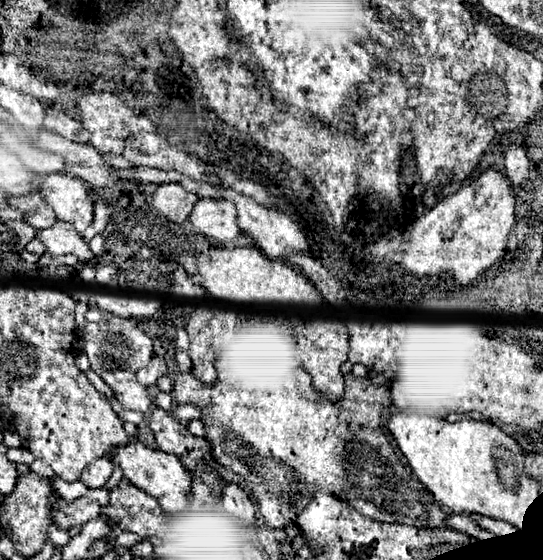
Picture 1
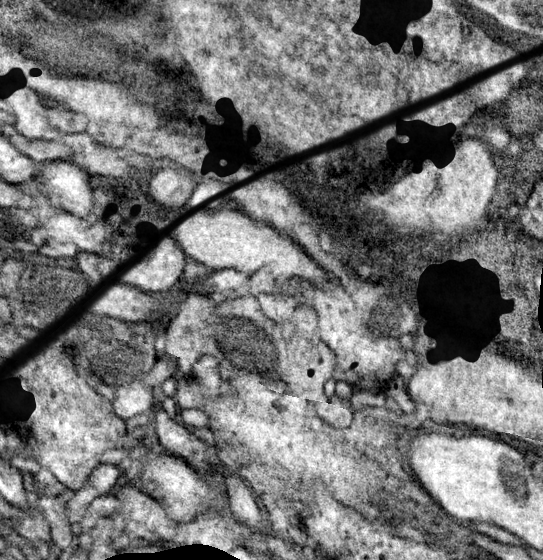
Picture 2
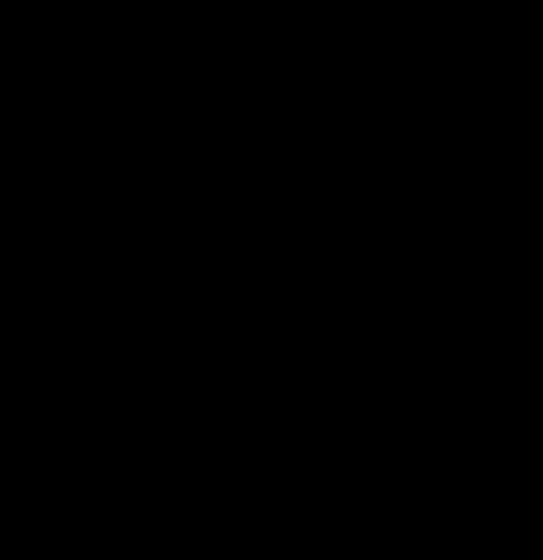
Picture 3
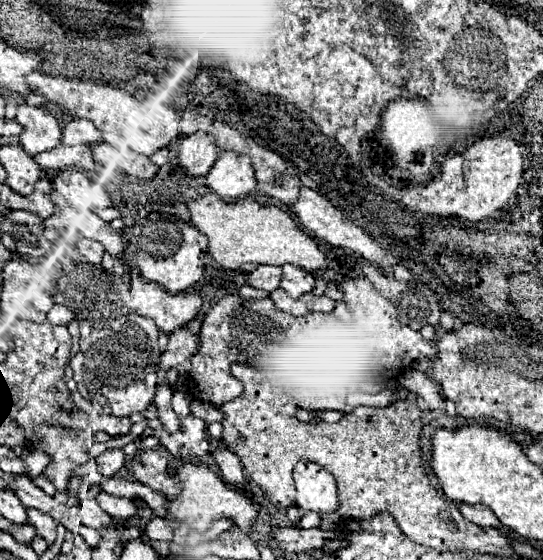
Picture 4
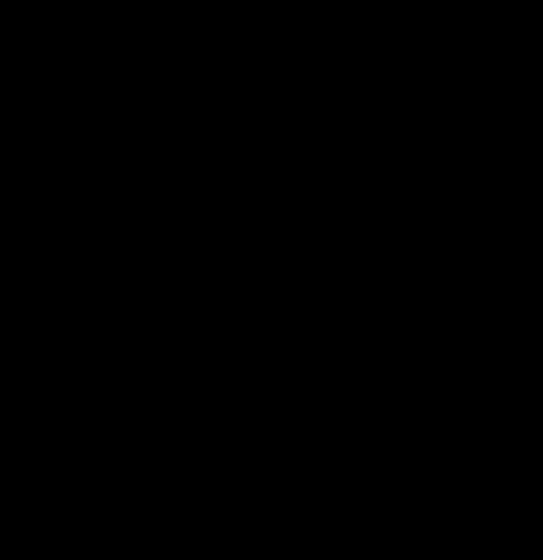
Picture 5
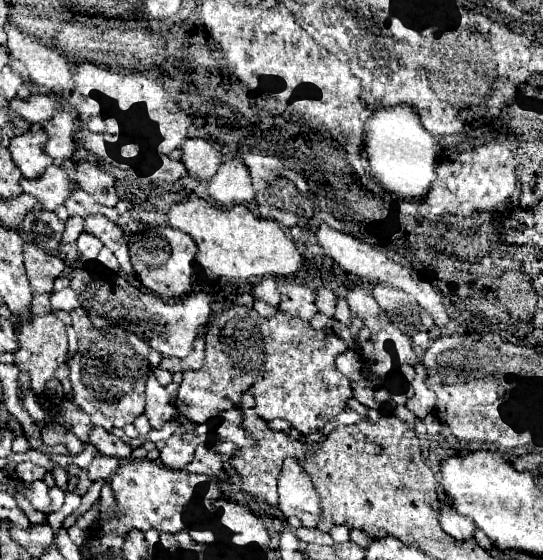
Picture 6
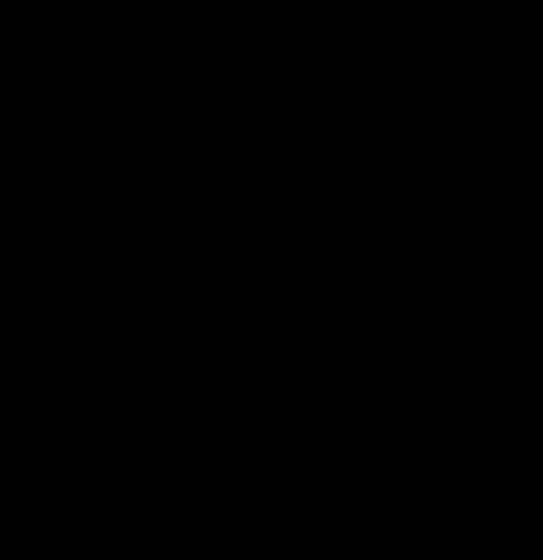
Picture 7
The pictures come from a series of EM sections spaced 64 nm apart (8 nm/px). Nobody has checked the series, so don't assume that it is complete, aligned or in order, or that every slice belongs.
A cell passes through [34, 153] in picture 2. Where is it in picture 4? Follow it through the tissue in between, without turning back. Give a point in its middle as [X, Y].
[64, 157]

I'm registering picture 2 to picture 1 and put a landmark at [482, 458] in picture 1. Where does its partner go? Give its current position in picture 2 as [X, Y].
[490, 472]

